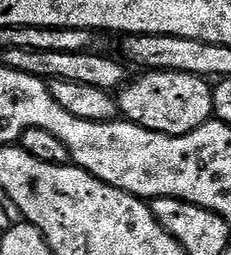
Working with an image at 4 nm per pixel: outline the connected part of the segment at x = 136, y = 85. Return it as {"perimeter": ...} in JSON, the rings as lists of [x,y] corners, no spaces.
{"perimeter":[[[153,72],[129,79],[118,92],[118,112],[131,124],[167,136],[185,136],[213,119],[213,85],[205,77],[181,72]]]}

